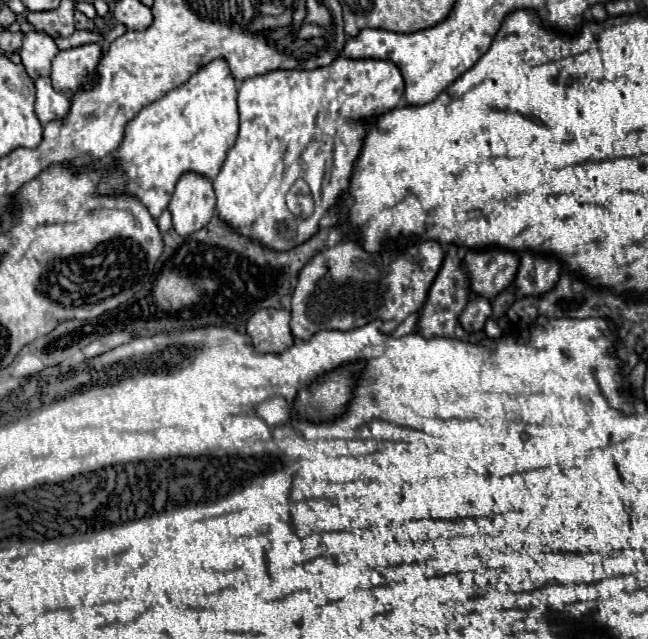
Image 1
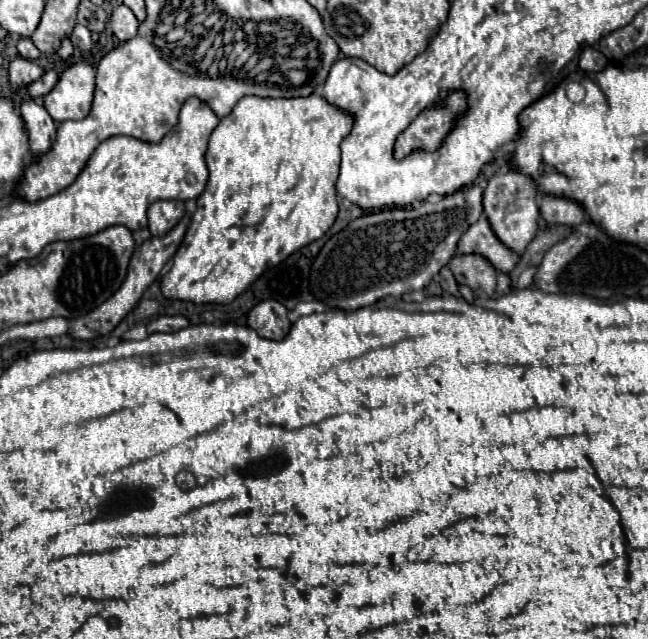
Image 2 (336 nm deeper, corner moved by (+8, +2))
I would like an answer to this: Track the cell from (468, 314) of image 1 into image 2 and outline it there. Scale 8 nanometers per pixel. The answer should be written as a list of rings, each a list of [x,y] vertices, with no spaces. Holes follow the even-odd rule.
[[[454,255],[448,263],[460,285],[468,285],[470,289],[482,289],[486,295],[494,295],[496,289],[496,269],[482,255]]]

